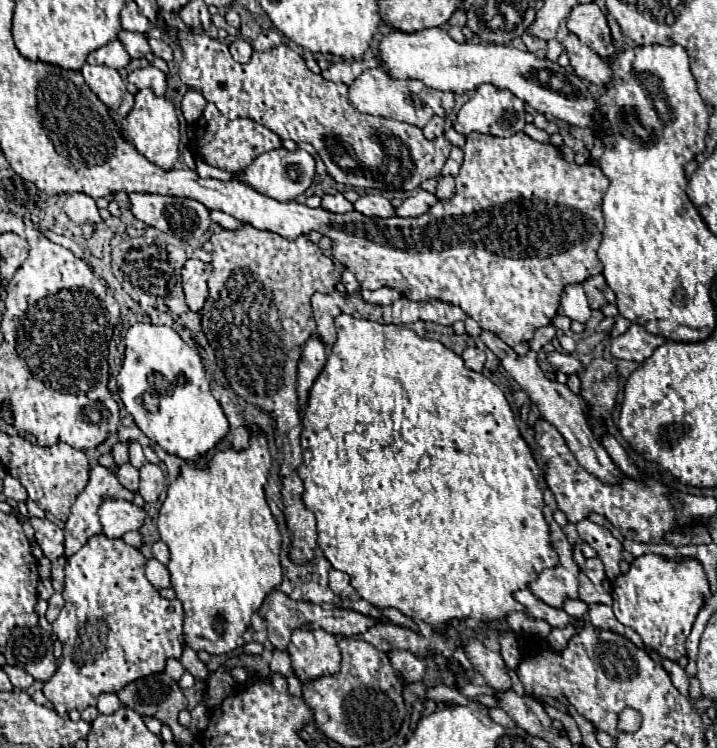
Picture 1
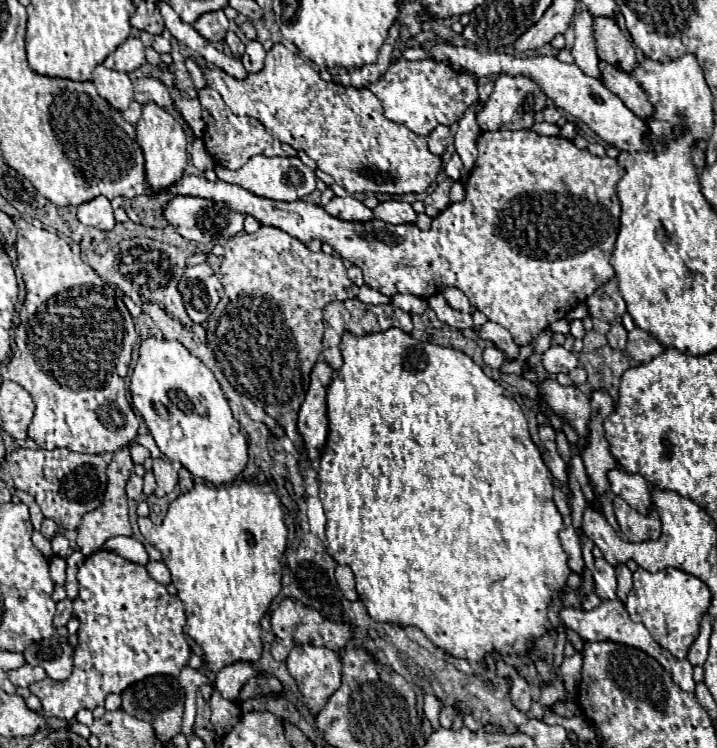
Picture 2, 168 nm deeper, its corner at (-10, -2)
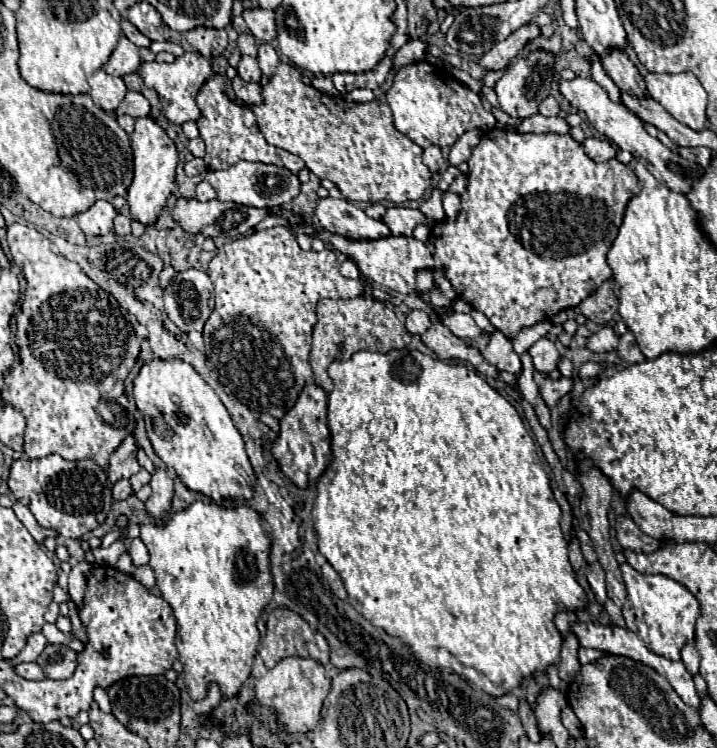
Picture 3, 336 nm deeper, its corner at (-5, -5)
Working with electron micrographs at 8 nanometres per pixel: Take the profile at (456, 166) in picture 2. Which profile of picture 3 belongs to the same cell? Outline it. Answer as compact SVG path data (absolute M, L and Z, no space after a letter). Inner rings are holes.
M471 130L471 132L465 132L453 146L451 146L451 154L449 154L449 164L451 166L459 166L461 162L465 162L471 154L471 148L475 144L479 144L479 136L481 136L481 130Z

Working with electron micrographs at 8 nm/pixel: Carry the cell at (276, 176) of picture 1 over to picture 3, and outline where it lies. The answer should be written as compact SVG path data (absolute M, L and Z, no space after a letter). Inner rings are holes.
M245 160L225 170L209 170L207 182L215 188L219 200L235 202L243 206L255 206L255 208L271 208L271 206L287 204L299 194L301 188L299 178L291 170L275 164L259 164L259 162L245 162Z

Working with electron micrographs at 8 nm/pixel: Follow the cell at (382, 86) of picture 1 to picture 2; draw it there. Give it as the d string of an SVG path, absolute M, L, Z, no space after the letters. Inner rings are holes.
M400 59L390 65L386 75L370 85L370 91L382 101L384 115L408 127L416 135L428 137L436 125L452 125L460 121L468 107L480 111L484 105L478 99L476 79L468 77L468 73L456 73L448 65L426 59L426 61L406 61Z

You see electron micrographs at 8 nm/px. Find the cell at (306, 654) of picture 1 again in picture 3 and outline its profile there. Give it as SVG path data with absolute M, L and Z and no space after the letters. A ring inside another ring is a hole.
M299 656L283 658L265 676L253 680L255 698L265 706L273 706L279 722L289 732L311 732L311 728L319 724L321 718L319 712L323 700L329 694L329 688L331 688L331 676L325 670L325 666L313 658L299 658Z

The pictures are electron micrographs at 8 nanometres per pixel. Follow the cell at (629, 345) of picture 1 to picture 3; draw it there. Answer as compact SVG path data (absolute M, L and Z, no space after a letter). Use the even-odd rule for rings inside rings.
M627 332L627 334L623 334L623 336L619 338L617 354L619 354L619 358L621 358L623 362L627 362L627 364L637 364L637 362L643 362L643 360L645 360L643 352L639 350L639 346L637 346L637 342L635 342L633 332Z

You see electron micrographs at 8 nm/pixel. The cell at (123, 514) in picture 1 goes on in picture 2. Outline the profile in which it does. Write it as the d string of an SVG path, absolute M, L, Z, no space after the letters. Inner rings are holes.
M242 481L240 485L218 487L210 483L196 483L192 491L180 495L168 507L168 513L160 527L156 525L156 529L152 529L154 523L149 517L139 517L138 525L148 543L162 553L162 559L172 573L172 585L178 589L178 599L184 603L186 611L184 634L194 639L198 645L190 647L192 653L202 657L204 667L208 667L214 673L238 661L256 663L262 655L260 619L266 615L272 599L280 591L282 557L288 535L276 489L270 483L250 485L246 481Z

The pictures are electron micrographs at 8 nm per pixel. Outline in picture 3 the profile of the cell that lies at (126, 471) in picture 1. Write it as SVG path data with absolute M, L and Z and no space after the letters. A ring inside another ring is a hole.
M119 480L113 486L113 498L115 500L127 500L131 494L133 494L133 490L131 490L131 482L129 480Z

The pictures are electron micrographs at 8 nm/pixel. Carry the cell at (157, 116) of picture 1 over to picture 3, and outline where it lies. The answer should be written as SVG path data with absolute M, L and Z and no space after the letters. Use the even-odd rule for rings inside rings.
M149 116L135 120L135 130L131 134L131 148L133 148L133 184L127 194L127 202L131 208L131 216L143 224L153 224L161 214L167 198L173 194L175 186L175 168L179 162L175 142L167 136L167 132Z

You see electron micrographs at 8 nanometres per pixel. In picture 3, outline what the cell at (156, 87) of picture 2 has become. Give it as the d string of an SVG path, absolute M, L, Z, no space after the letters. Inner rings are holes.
M127 92L125 100L119 104L117 114L129 114L129 116L147 116L151 112L149 100L141 92Z

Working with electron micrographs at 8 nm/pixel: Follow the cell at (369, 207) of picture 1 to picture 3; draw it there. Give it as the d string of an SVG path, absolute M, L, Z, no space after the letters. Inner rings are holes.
M393 206L393 208L387 208L383 218L385 226L391 230L391 234L395 236L411 236L413 234L413 228L421 222L425 224L433 224L431 220L427 220L419 210L411 210L411 208L401 208L401 206Z

